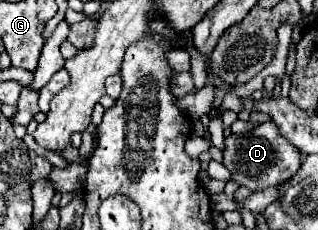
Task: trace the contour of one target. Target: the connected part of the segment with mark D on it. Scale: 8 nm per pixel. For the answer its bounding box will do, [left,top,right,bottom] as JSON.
[223,122,301,192]

